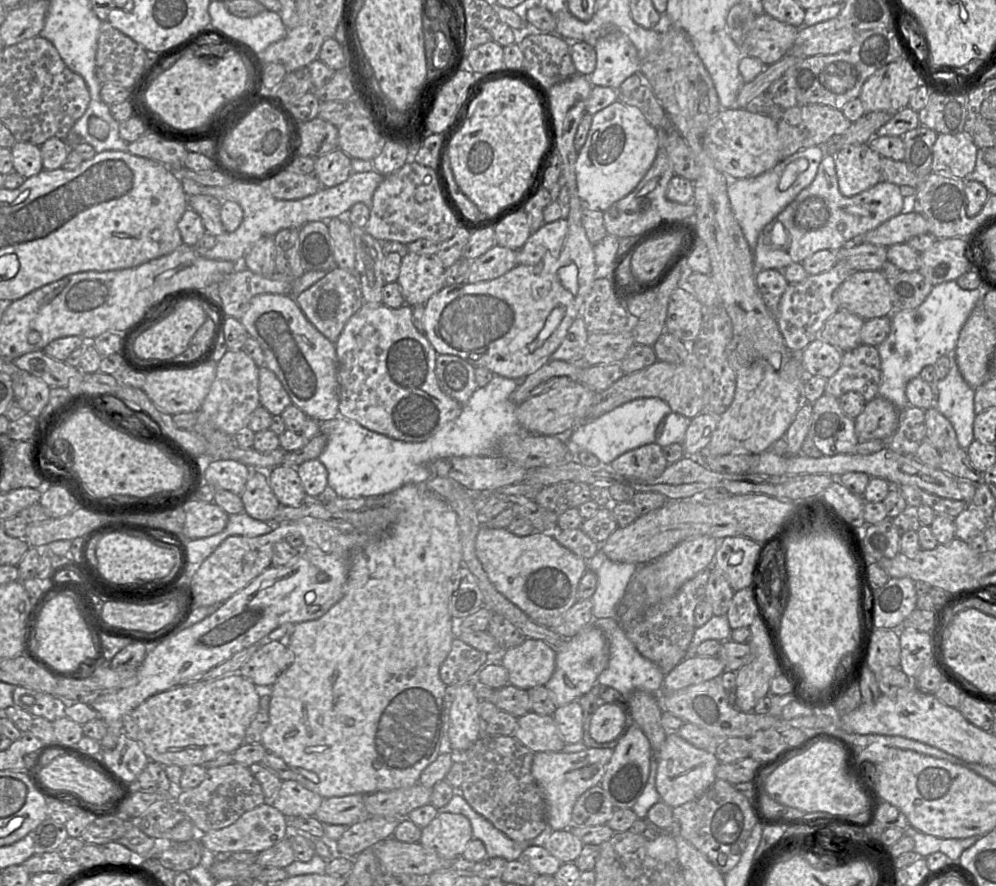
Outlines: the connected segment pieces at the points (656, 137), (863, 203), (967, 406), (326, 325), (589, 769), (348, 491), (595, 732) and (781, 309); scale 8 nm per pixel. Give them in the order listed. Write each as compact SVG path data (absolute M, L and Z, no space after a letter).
M616 101L593 115L585 144L578 152L576 181L578 195L583 208L605 212L614 203L632 192L653 164L661 148L661 130L652 127L641 111L621 101Z
M825 154L811 184L761 230L753 253L757 270L783 270L818 251L839 251L904 210L900 187L883 180L854 196L843 196L838 188L834 156Z
M954 353L947 356L951 356L950 369L947 376L937 383L938 397L934 407L952 424L959 446L967 449L974 440L975 389L961 375Z
M334 267L325 277L295 297L306 318L329 341L336 343L347 321L362 307L360 283L354 272Z
M586 748L574 753L534 754L531 772L545 798L547 826L553 831L570 829L574 804L585 791L600 784L613 752L613 749Z
M493 375L492 380L484 387L478 387L463 406L461 414L448 422L433 436L423 442L404 442L395 440L383 434L373 432L358 422L336 417L321 422L321 432L327 437L327 444L318 460L328 471L328 485L341 498L380 497L395 491L406 484L425 484L432 476L430 463L445 457L493 456L497 454L498 442L505 435L525 431L518 423L515 415L517 404L511 400L511 394L516 390L514 379Z
M605 703L594 713L590 723L590 735L597 743L607 743L623 735L626 717L620 707Z
M838 260L830 270L809 275L803 281L787 286L779 301L776 320L784 342L793 354L800 354L819 338L825 322L839 310L833 301L833 293L851 273L851 268L844 261Z

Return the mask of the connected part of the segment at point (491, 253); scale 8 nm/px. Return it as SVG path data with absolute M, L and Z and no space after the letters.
M496 244L486 253L471 261L467 282L478 283L495 279L516 265L516 251Z

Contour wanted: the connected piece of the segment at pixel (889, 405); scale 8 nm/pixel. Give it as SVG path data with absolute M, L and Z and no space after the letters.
M882 397L867 402L854 420L858 442L888 441L898 428L899 413L892 402Z

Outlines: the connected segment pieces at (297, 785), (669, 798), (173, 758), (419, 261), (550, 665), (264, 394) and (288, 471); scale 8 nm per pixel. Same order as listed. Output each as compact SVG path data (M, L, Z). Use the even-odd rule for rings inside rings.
M283 780L271 800L272 805L287 818L315 816L323 797L307 789L297 780Z
M668 732L658 752L656 789L660 800L675 808L702 795L716 780L715 769L719 761L713 750L698 749L676 732Z
M239 672L214 680L178 685L156 693L124 717L123 733L136 741L149 760L181 768L203 765L244 743L245 732L259 711L262 690Z
M408 252L402 256L396 281L406 305L425 305L445 284L445 268L435 255Z
M527 638L519 646L491 657L506 669L509 684L524 690L545 686L556 664L556 650L542 640Z
M266 366L259 368L260 405L272 416L279 416L291 405L291 399L277 376Z
M279 465L266 473L273 493L281 505L299 507L307 499L296 467Z

